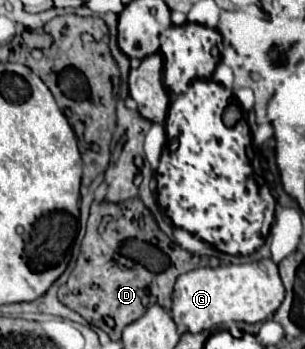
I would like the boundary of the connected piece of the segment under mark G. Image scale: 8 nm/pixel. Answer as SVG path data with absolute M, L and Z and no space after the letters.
M260 259L252 263L222 265L222 267L198 267L176 279L172 313L178 325L186 325L192 333L210 329L224 321L260 323L276 313L284 301L284 285L278 275L278 267L272 259Z

